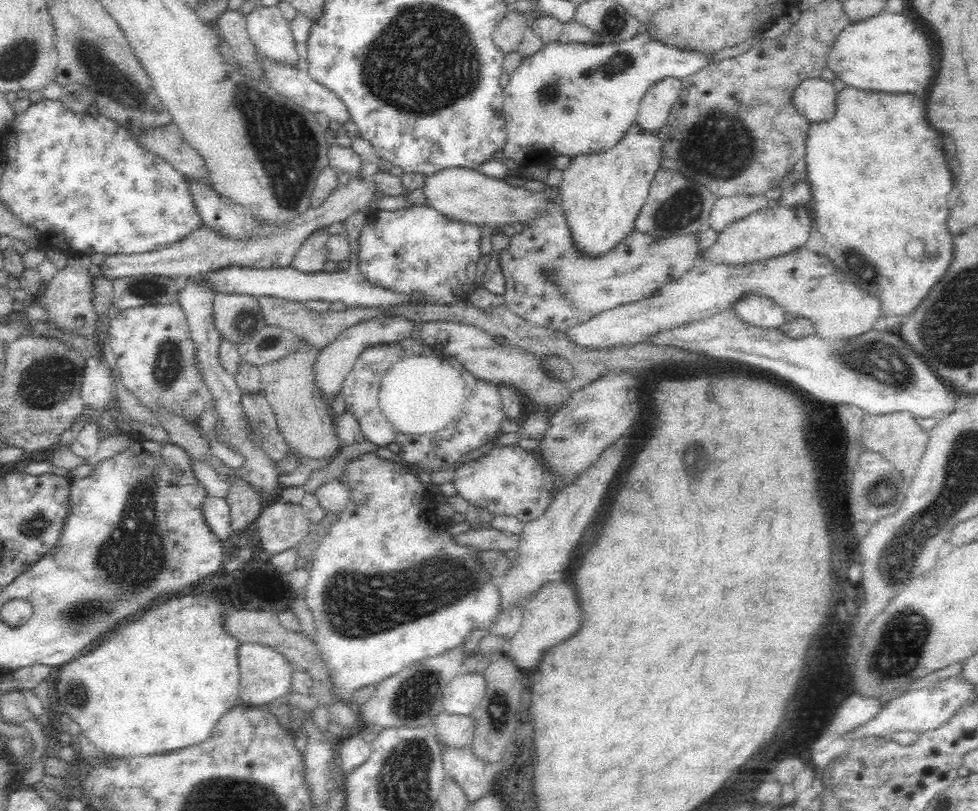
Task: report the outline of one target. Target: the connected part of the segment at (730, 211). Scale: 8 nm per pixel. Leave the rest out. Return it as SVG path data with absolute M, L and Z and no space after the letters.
M766 193L717 197L709 216L709 226L720 232L727 224L770 204Z

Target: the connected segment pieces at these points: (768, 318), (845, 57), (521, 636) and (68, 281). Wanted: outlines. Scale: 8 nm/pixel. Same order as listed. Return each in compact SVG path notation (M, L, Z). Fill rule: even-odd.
M751 295L733 308L747 324L764 329L781 328L789 319L781 306L766 297Z
M882 11L848 23L832 41L826 53L826 67L846 86L862 91L910 93L926 90L934 74L932 50L926 34L912 18Z
M564 580L547 581L533 592L523 605L523 619L518 629L510 638L510 648L506 655L522 671L532 668L540 662L541 656L558 642L570 638L580 626L580 609L571 584Z
M83 253L78 258L70 258L68 266L59 270L58 274L44 284L40 292L30 301L40 304L48 316L48 321L60 328L72 330L84 338L91 339L96 334L96 320L98 313L94 311L92 303L92 274L89 272L90 254Z

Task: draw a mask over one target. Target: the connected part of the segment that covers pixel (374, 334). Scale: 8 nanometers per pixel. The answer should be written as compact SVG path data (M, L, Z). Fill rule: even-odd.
M378 313L372 318L357 322L350 328L346 328L334 342L328 344L326 348L321 349L316 364L314 364L314 373L316 373L316 384L320 393L324 396L326 404L329 406L334 395L340 392L343 380L354 366L358 355L369 346L375 344L398 342L405 339L413 339L420 323L414 319L408 319L404 315L396 313Z

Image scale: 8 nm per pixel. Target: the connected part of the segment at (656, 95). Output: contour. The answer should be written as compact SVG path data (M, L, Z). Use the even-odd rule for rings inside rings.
M674 76L661 78L652 84L639 102L635 122L644 129L658 132L666 122L670 109L682 92L682 87L681 79Z

